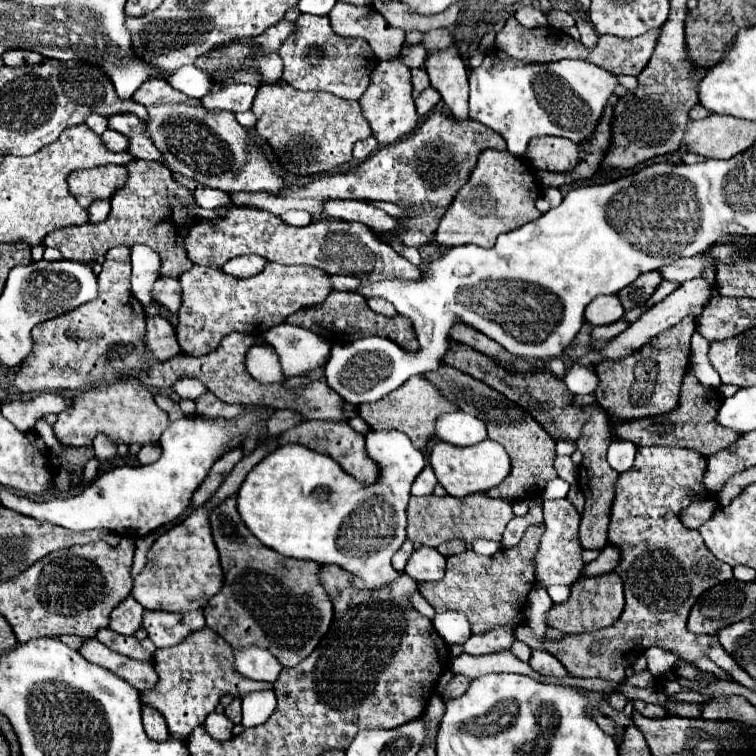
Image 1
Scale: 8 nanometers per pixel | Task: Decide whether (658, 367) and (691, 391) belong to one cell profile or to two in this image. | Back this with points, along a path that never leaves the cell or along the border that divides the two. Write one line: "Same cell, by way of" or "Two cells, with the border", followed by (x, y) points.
Two cells, with the border (612, 423), (644, 419), (644, 417), (663, 415), (674, 411), (678, 407), (684, 375), (689, 366), (692, 365)

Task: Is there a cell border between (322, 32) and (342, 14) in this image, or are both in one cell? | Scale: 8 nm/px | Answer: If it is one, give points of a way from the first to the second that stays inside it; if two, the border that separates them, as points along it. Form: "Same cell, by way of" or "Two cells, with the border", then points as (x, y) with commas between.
Two cells, with the border (328, 16), (334, 33), (345, 38), (364, 38), (369, 44), (369, 48), (372, 48), (378, 62)

